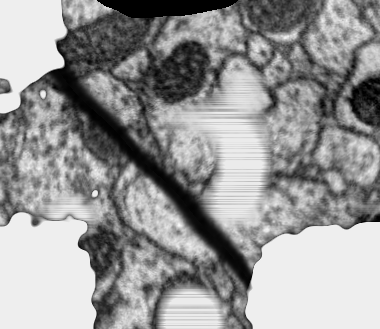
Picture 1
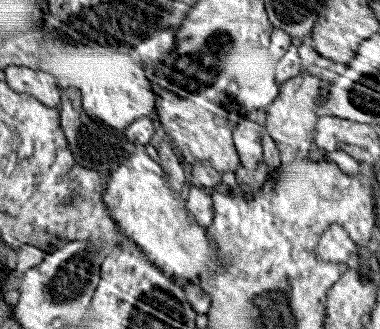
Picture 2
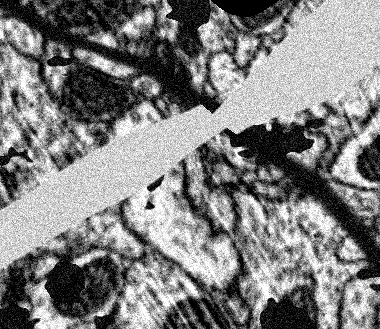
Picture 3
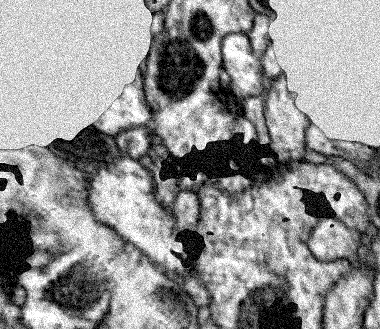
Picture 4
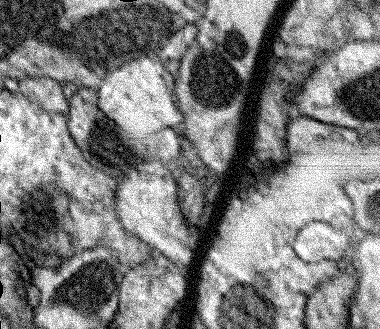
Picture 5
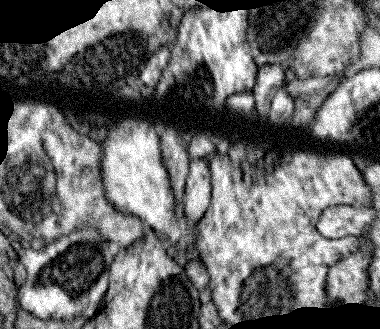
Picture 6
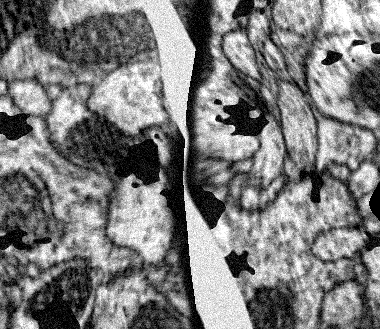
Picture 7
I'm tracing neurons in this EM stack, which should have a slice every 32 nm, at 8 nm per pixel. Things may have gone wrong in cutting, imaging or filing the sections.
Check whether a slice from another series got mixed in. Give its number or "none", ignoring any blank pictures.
none

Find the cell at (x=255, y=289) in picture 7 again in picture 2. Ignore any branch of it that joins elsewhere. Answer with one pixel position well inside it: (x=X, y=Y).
(x=269, y=294)

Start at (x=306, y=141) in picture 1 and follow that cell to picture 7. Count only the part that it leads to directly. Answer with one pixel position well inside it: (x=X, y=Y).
(x=299, y=128)

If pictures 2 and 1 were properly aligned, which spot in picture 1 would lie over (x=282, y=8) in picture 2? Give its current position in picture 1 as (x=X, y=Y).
(x=261, y=13)

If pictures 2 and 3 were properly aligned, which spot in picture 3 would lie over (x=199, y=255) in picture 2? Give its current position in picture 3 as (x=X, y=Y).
(x=233, y=264)

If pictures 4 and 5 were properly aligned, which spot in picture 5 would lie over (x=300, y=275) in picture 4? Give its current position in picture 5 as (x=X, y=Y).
(x=283, y=273)

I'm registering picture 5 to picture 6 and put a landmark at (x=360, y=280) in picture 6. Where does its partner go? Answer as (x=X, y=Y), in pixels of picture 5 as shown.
(x=340, y=316)

